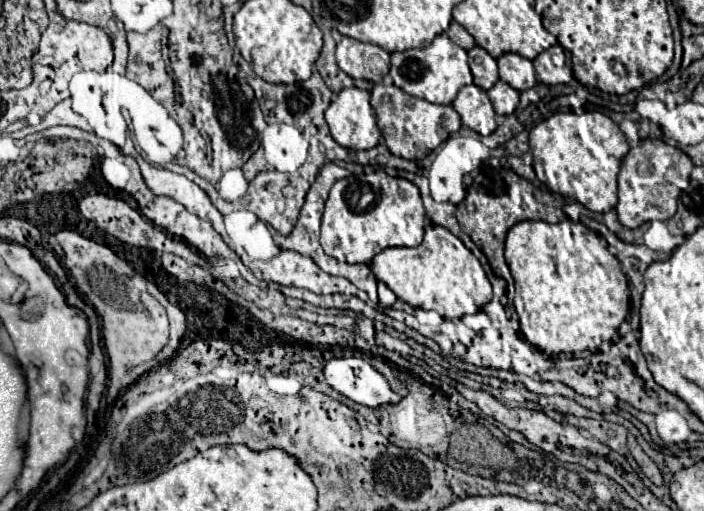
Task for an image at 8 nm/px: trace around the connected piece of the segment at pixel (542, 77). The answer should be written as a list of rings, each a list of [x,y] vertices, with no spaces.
[[[552,45],[534,59],[536,77],[540,83],[558,85],[570,83],[574,79],[571,67],[568,67],[567,53],[562,45]]]

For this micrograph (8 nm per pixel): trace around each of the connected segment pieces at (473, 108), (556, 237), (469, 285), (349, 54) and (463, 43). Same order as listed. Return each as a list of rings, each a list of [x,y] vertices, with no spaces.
[[[462,87],[452,105],[458,111],[462,123],[472,131],[480,135],[490,135],[496,129],[496,111],[488,93],[482,87]]]
[[[564,219],[560,223],[546,223],[546,221],[520,221],[516,223],[508,235],[506,235],[506,263],[512,271],[512,277],[514,277],[514,283],[516,283],[516,289],[524,301],[524,309],[528,315],[520,315],[520,331],[524,333],[526,341],[536,345],[540,351],[548,353],[548,355],[556,355],[556,353],[580,353],[580,351],[596,351],[604,341],[610,341],[612,335],[618,331],[618,327],[624,323],[626,315],[628,315],[628,279],[626,275],[620,271],[620,261],[608,251],[608,244],[606,240],[588,229],[586,225],[582,223],[574,223],[570,219]]]
[[[426,225],[424,241],[418,247],[388,247],[372,259],[372,273],[384,281],[398,299],[412,307],[432,309],[448,319],[480,311],[492,299],[492,285],[466,245],[446,227]]]
[[[342,37],[336,47],[338,67],[352,79],[368,79],[378,83],[390,69],[390,53],[378,45]]]
[[[452,21],[450,23],[450,29],[446,31],[446,35],[456,43],[456,45],[460,45],[462,49],[472,49],[474,45],[476,45],[476,41],[474,41],[474,37],[460,25],[460,23],[456,23],[456,21]]]

